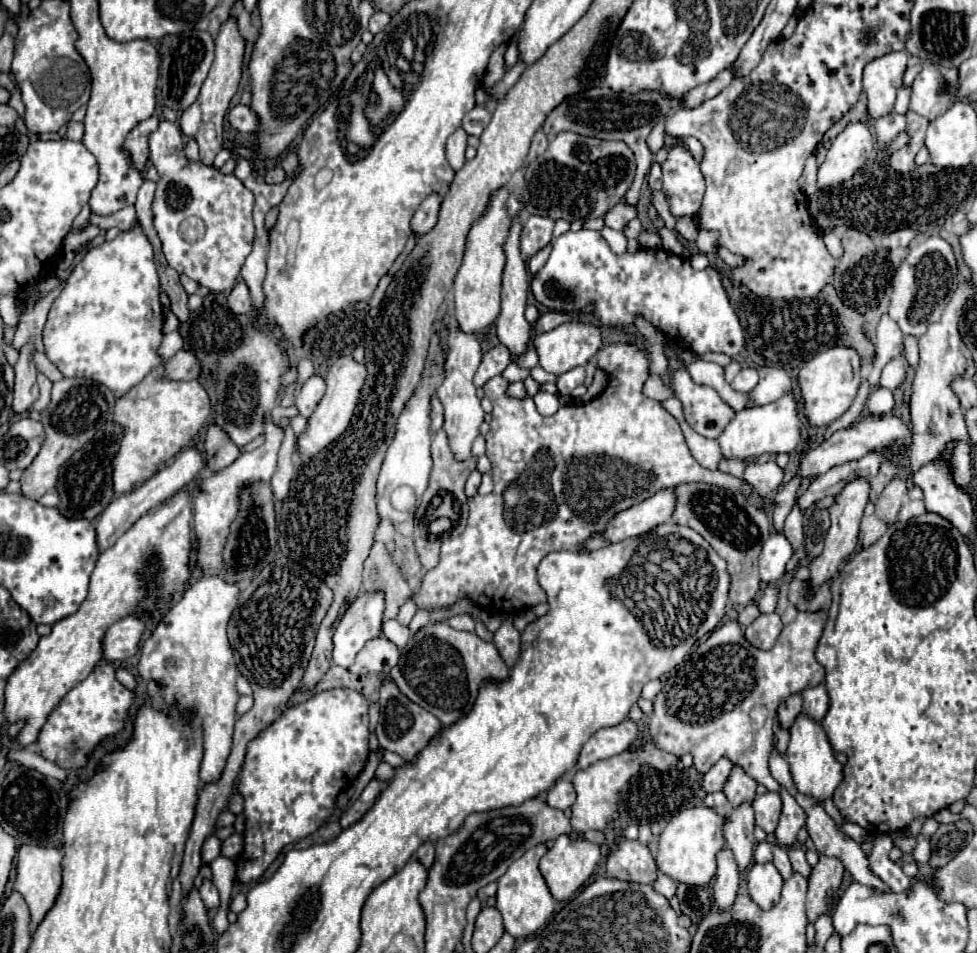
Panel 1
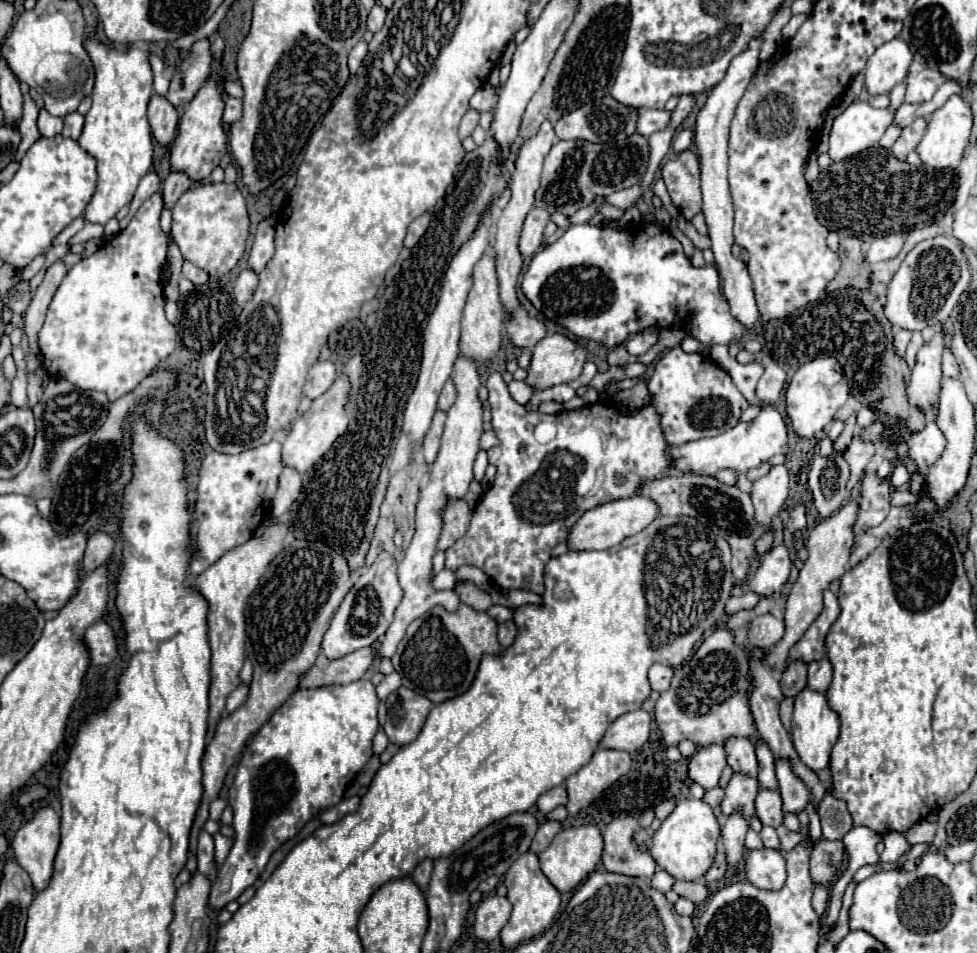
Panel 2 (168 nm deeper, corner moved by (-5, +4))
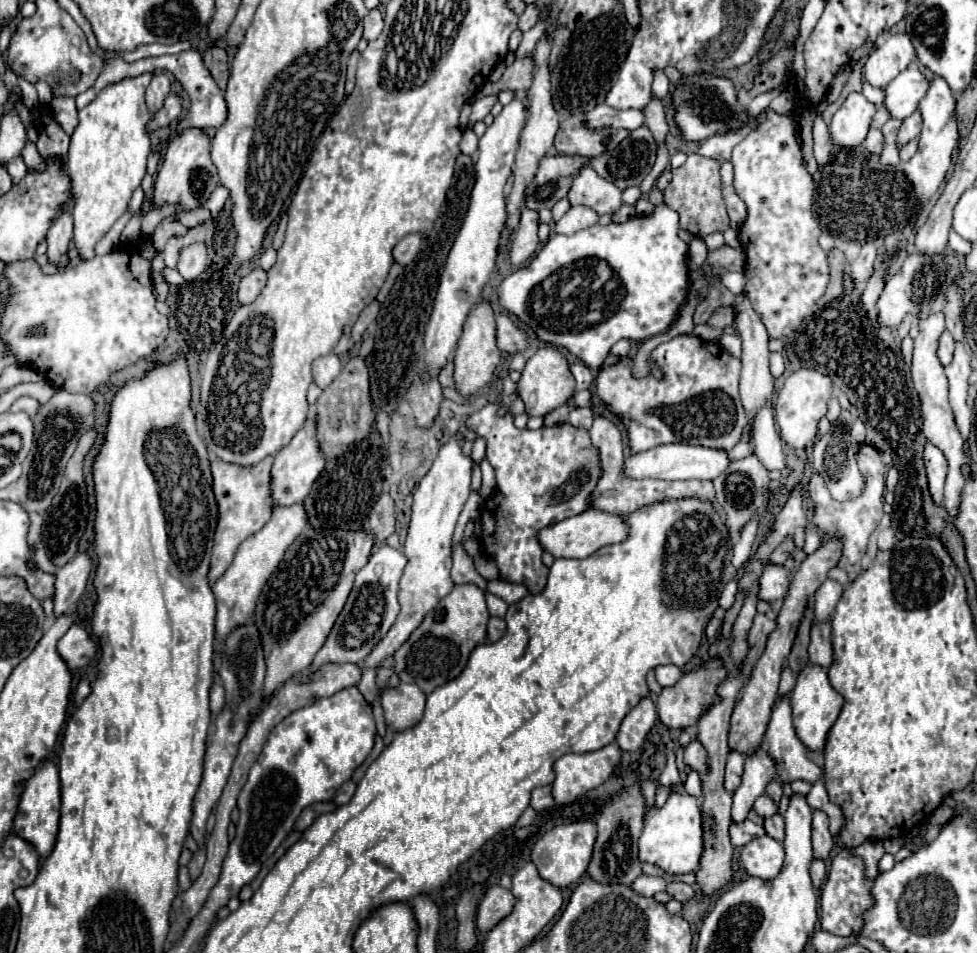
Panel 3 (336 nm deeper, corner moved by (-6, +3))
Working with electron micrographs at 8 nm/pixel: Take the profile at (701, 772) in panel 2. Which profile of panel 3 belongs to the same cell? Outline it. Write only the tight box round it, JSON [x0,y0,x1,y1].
[683,739,707,771]

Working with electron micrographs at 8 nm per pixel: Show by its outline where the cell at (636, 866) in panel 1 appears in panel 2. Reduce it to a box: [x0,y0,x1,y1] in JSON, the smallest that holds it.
[602,818,656,878]

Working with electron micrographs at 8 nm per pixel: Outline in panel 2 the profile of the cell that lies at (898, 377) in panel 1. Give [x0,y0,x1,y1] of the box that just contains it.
[894,330,910,358]

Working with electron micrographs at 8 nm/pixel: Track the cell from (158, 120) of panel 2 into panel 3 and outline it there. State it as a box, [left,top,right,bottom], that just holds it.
[145,73,169,111]

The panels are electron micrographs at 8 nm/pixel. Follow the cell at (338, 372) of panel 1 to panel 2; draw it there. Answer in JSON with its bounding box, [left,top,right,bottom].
[282,374,350,472]

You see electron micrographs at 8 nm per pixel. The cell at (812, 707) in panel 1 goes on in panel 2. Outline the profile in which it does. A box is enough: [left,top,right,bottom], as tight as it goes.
[808,658,832,694]

